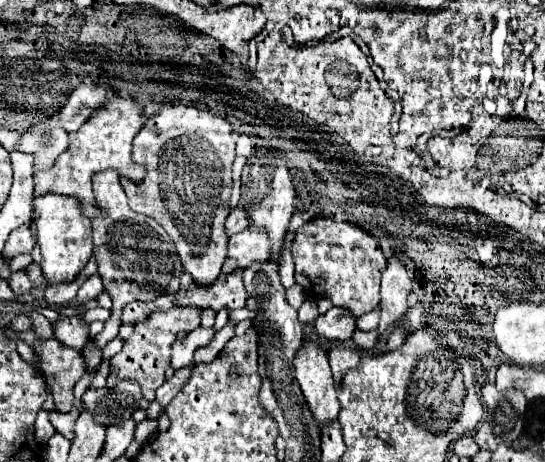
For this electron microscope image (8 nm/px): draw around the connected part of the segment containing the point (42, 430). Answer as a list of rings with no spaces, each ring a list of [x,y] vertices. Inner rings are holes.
[[[41,410],[35,421],[35,437],[37,442],[42,446],[46,446],[50,437],[55,433],[55,430],[49,421],[49,415],[51,412],[52,411]]]

